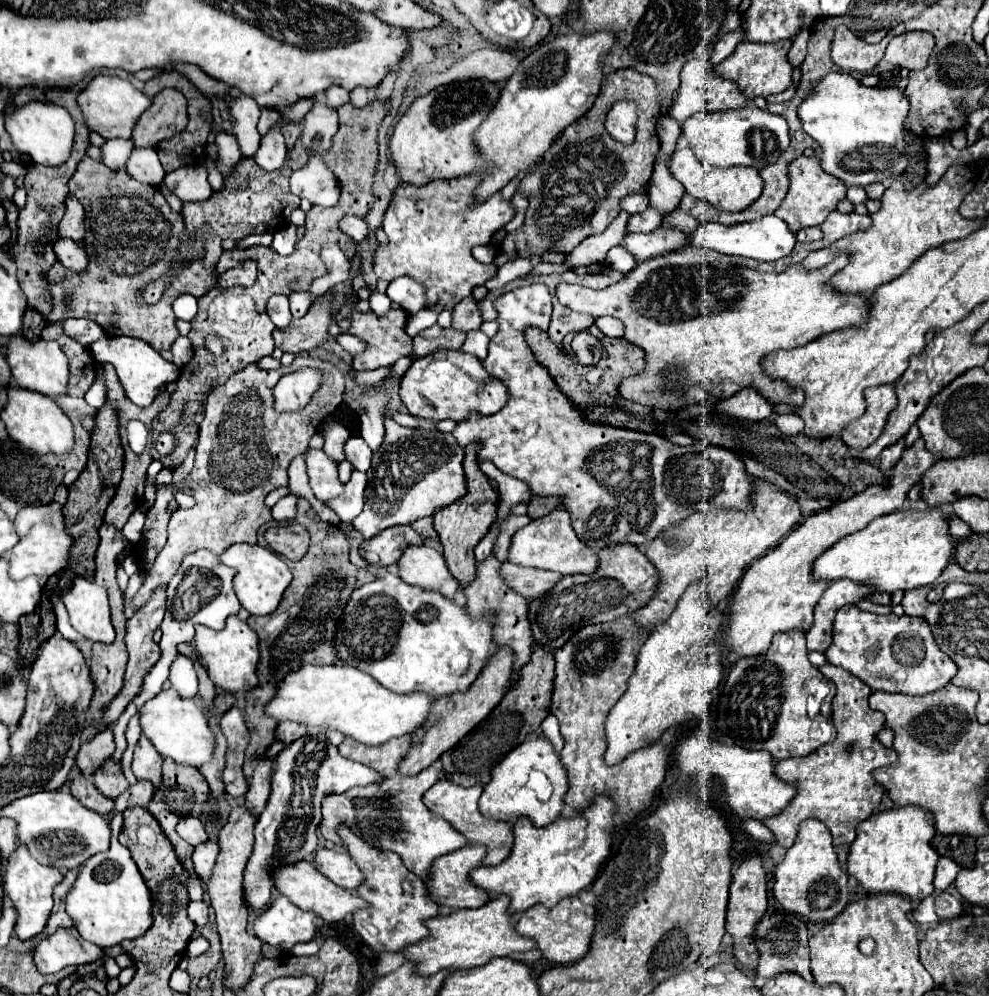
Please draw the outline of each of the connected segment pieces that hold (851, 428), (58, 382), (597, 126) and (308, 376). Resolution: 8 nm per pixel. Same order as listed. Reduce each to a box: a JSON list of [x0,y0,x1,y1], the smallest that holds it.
[[841,384,897,450],[5,334,69,398],[505,68,661,260],[273,370,321,414]]

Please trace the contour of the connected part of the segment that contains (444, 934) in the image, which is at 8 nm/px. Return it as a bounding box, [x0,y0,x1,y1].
[401,896,535,974]

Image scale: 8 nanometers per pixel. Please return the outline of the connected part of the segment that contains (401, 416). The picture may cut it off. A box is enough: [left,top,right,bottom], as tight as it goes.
[391,410,421,428]

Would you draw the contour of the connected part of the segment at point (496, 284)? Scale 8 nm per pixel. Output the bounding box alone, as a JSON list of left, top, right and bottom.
[487,260,531,290]

